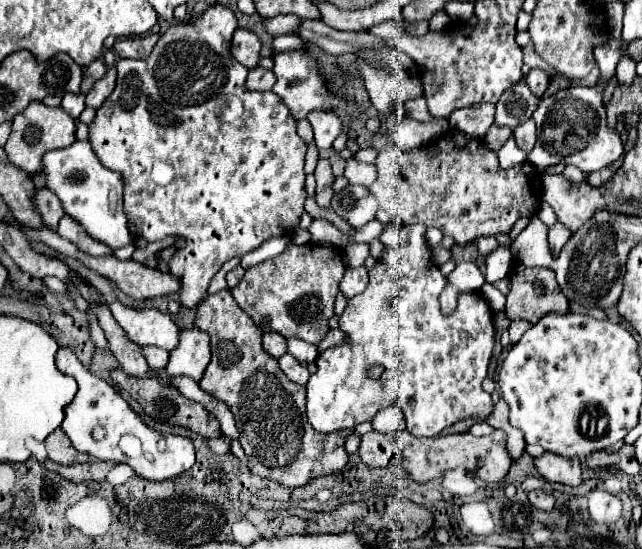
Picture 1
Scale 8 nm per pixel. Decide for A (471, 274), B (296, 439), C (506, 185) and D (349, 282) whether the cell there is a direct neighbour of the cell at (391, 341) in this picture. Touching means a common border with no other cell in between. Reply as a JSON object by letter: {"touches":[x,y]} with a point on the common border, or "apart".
{"A":{"touches":[458,299]},"B":{"touches":[312,425]},"C":{"touches":[406,223]},"D":{"touches":[364,289]}}

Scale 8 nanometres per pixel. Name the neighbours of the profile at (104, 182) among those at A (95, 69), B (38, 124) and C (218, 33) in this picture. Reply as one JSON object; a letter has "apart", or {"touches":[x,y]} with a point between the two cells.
{"A":"apart","B":{"touches":[52,149]},"C":{"touches":[123,185]}}

